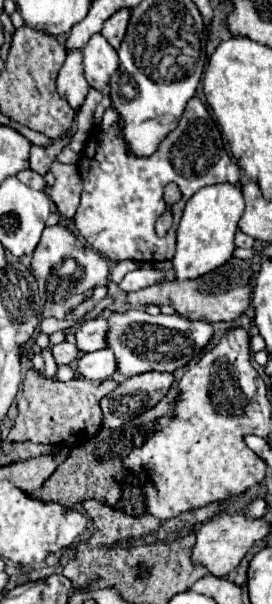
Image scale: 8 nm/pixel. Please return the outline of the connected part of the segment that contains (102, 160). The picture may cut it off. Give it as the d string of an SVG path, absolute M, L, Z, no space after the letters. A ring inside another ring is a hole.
M191 98L187 102L179 126L161 142L153 156L129 156L113 124L107 134L99 130L91 134L77 168L85 178L81 204L75 212L75 224L93 248L113 262L135 260L155 264L171 260L175 254L175 230L187 200L209 184L239 184L239 166L225 152L221 132L199 98ZM169 182L179 184L183 198L171 208L175 216L173 228L161 238L155 232L155 222L167 210L167 204L163 202L163 190Z

